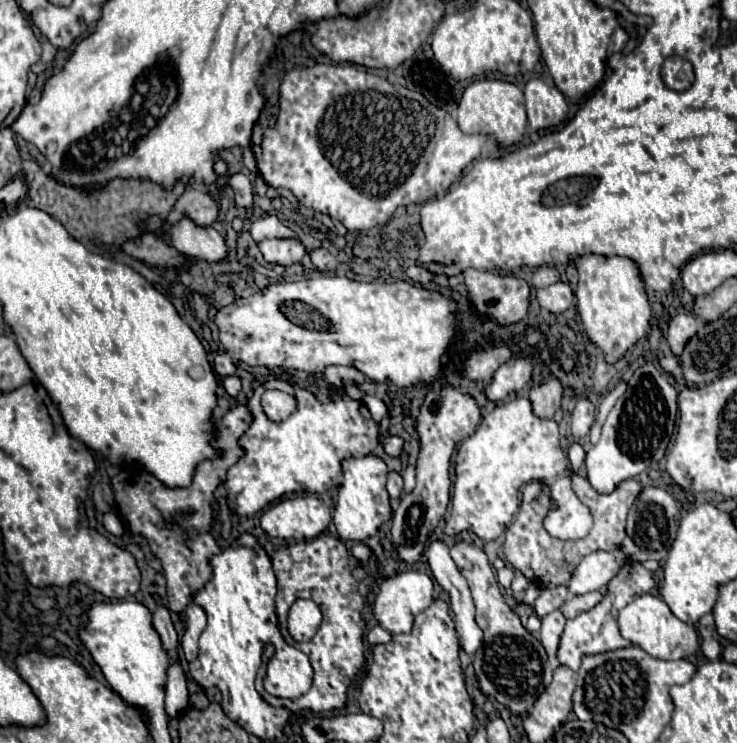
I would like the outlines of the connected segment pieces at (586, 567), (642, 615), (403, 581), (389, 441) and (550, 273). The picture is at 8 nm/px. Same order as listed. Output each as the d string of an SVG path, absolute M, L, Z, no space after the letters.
M597 550L581 560L577 570L573 572L573 578L569 582L571 594L585 594L591 590L599 590L601 586L609 584L613 576L623 568L625 554L621 550L603 552Z
M641 594L637 596L631 604L627 604L619 612L619 630L625 640L629 640L633 646L643 648L649 656L659 658L659 660L681 660L699 650L699 636L693 626L681 622L679 618L673 616L669 606L659 600L653 594Z
M403 570L397 572L395 576L389 576L383 580L381 590L375 598L373 604L373 614L379 622L379 626L383 626L387 632L391 634L403 634L409 632L413 626L413 618L423 612L433 600L433 582L427 574L417 572L417 570Z
M383 418L379 422L379 438L381 438L381 444L385 448L385 452L393 458L399 458L401 456L401 450L403 450L403 440L399 436L393 436L389 432L389 418Z
M541 266L541 268L535 270L535 274L533 274L533 278L531 278L531 284L533 284L535 288L543 288L543 286L555 284L555 282L559 282L559 280L561 280L561 276L559 276L557 268Z

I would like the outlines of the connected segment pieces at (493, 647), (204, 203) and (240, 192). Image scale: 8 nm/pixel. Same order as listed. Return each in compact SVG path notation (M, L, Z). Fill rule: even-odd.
M459 540L451 546L451 558L455 560L459 572L465 576L471 598L475 604L475 622L483 630L485 638L481 648L475 652L473 666L479 678L479 686L485 694L493 696L497 702L507 706L515 714L525 714L535 698L545 690L545 686L551 682L553 670L547 662L547 654L539 640L529 634L521 622L519 616L505 604L503 594L499 592L499 582L495 578L495 570L487 560L487 554L477 548L471 542Z
M195 186L193 190L187 190L187 194L183 194L179 198L179 202L175 202L167 222L177 222L183 214L187 214L199 226L209 226L217 220L217 216L219 216L217 212L219 212L217 204L209 196L207 188L205 186Z
M241 172L231 174L225 184L233 188L237 206L251 206L251 202L253 202L253 186L251 186L251 180L245 174L241 174Z

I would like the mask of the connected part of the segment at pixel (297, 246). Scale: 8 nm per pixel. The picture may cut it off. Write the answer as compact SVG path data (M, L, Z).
M271 238L261 240L259 250L263 252L263 258L271 264L295 264L301 262L305 256L305 246L297 238Z

